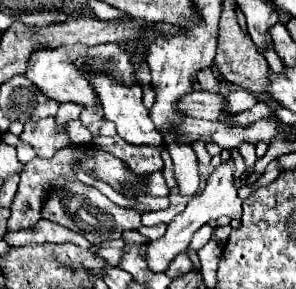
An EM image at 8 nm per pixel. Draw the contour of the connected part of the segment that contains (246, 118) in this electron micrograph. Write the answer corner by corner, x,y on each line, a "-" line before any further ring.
257,102
251,110
245,110
245,112
241,112
241,114
235,114
235,116
233,116
233,122
235,122
237,126
243,126
243,124
251,126
251,122
257,122
261,120
261,118
269,118
269,116
273,116
273,110
271,110
265,102

